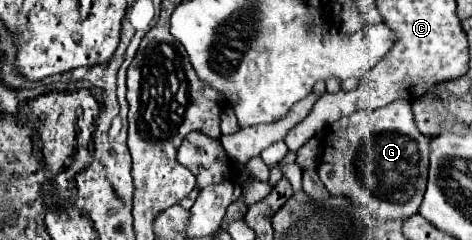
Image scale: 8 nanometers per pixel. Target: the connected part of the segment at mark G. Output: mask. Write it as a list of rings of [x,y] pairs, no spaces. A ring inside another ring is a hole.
[[[407,99],[373,111],[359,109],[349,117],[341,117],[327,127],[325,137],[329,147],[323,147],[317,171],[323,185],[335,197],[347,197],[353,203],[359,201],[359,205],[381,221],[407,219],[419,211],[427,185],[431,139],[417,131]],[[357,165],[367,165],[367,169],[357,171]]]

